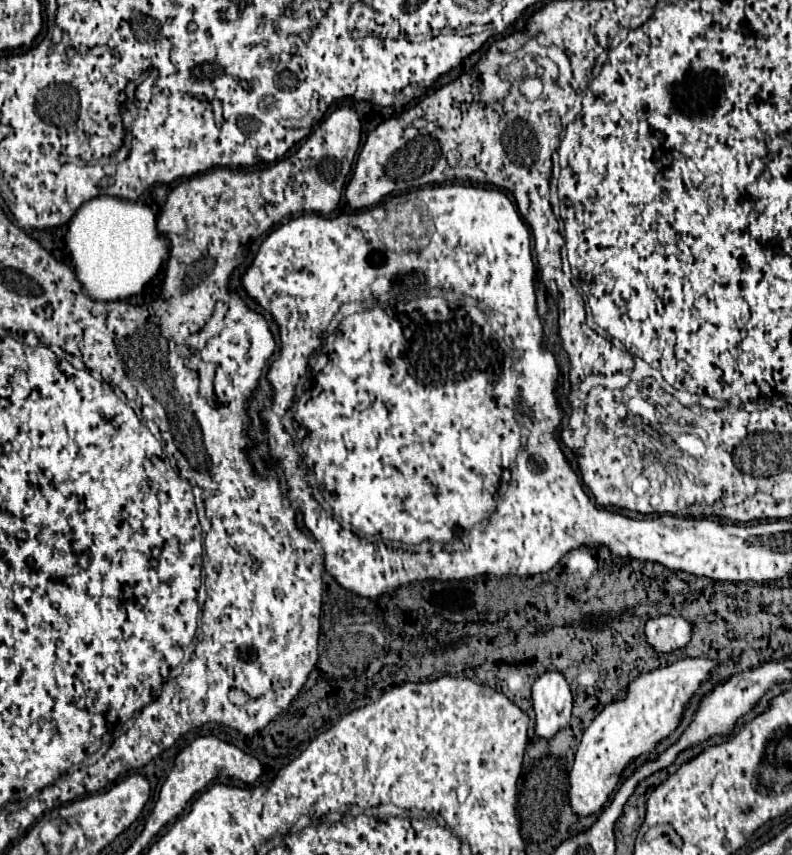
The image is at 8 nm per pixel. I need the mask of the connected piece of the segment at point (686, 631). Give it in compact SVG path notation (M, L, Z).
M660 616L646 624L646 640L660 652L684 648L690 642L690 634L692 626L684 618L676 616Z

